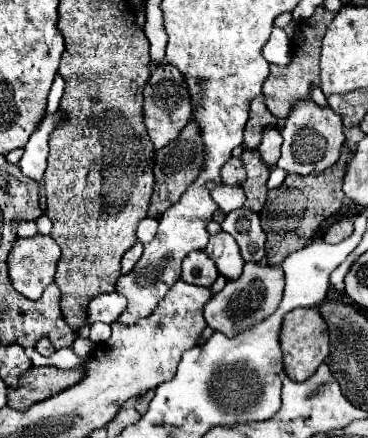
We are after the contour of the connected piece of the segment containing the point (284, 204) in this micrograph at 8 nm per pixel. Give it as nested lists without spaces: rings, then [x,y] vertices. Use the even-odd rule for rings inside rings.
[[[343,147],[339,161],[331,169],[325,169],[317,175],[307,175],[307,177],[289,173],[279,189],[269,191],[263,211],[259,213],[261,227],[267,233],[265,257],[269,265],[279,265],[291,251],[297,251],[309,245],[319,225],[341,209],[341,203],[343,203],[341,185],[347,169],[347,159],[349,159],[349,149]]]

